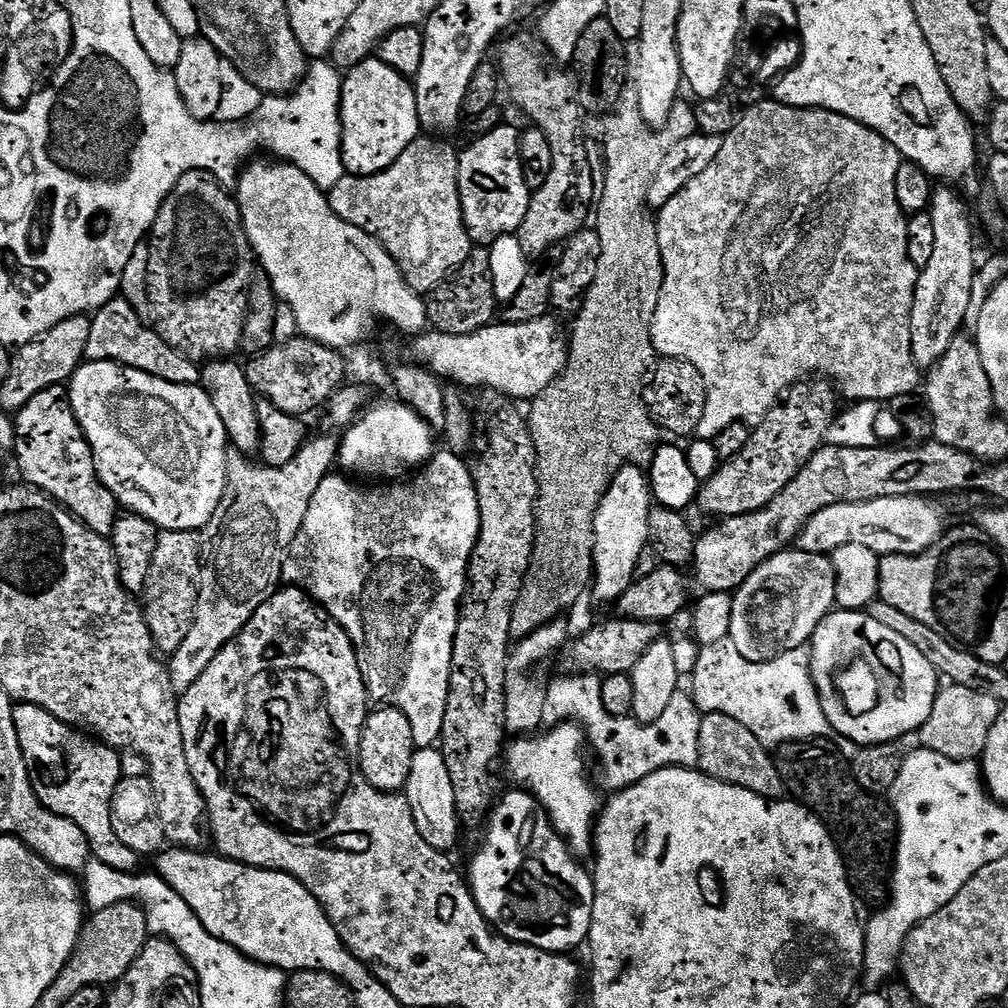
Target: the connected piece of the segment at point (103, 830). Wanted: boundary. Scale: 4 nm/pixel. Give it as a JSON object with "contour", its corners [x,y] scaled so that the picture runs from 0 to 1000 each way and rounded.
{"contour":[[[17,697],[12,711],[24,755],[28,757],[32,783],[42,800],[73,815],[85,827],[88,846],[94,852],[113,863],[135,865],[137,846],[121,836],[111,818],[111,789],[121,773],[116,743],[87,728],[75,731],[68,719],[33,698]]]}

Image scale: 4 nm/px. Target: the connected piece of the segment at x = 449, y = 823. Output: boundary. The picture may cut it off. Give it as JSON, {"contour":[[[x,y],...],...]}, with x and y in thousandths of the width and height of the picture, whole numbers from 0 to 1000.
{"contour":[[[436,741],[414,742],[400,789],[404,790],[405,798],[409,801],[411,815],[419,831],[423,831],[423,835],[427,835],[427,839],[436,845],[447,846],[458,826],[458,818],[450,796],[450,776],[446,776],[446,764],[442,764],[440,747]]]}

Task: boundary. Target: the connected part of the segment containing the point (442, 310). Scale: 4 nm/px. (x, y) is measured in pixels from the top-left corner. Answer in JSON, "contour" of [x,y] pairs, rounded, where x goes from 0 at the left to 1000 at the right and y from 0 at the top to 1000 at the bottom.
{"contour":[[[480,244],[469,245],[467,254],[447,276],[436,282],[423,298],[425,320],[434,329],[448,332],[470,331],[494,313],[494,299],[486,270],[486,252]]]}

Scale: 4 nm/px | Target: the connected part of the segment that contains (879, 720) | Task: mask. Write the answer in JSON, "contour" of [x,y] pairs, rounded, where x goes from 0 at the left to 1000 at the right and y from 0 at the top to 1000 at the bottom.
{"contour":[[[826,605],[818,611],[804,636],[806,676],[813,689],[815,704],[826,727],[846,734],[846,739],[883,738],[896,735],[896,730],[912,727],[927,704],[929,688],[935,682],[934,672],[895,629],[867,617],[857,605]]]}

